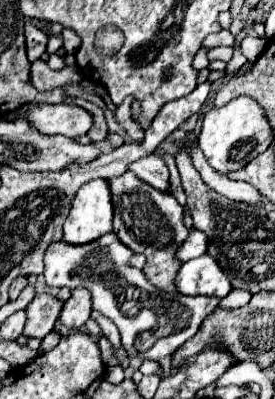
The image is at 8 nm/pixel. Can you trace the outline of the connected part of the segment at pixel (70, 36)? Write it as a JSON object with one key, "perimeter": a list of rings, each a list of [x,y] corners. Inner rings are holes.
{"perimeter":[[[64,29],[62,32],[63,48],[67,54],[74,54],[80,47],[80,37],[71,29]]]}

